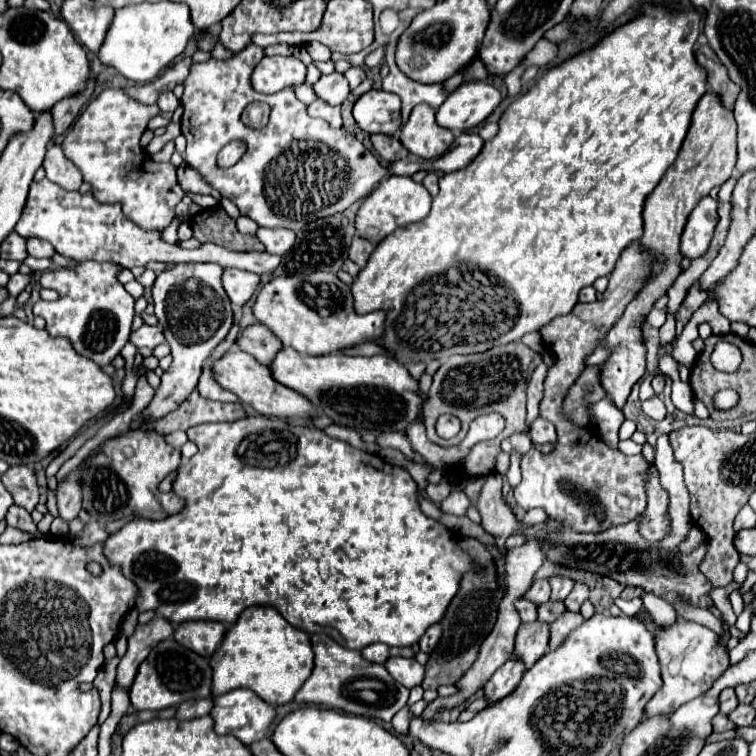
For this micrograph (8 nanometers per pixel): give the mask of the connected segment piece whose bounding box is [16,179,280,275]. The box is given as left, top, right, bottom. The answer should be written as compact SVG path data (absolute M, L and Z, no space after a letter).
M34 181L30 185L26 209L16 225L16 231L22 237L38 237L54 245L56 253L64 257L72 257L76 261L96 259L96 261L112 261L126 269L132 269L136 265L146 265L148 261L162 261L162 263L218 263L220 267L236 267L244 271L252 271L256 275L272 273L280 265L278 255L270 253L236 253L222 249L214 243L204 243L200 249L180 249L178 245L170 245L162 239L162 231L158 229L142 229L134 221L130 221L118 203L104 205L98 203L92 193L78 193L78 191L64 191L60 185L52 181Z

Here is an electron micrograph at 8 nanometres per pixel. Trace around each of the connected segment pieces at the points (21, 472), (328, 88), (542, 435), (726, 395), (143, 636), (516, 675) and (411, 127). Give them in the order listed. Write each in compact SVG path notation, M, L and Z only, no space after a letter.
M24 465L10 467L2 475L2 483L12 493L16 505L20 505L28 511L32 511L36 507L36 503L38 503L38 483L36 483L34 471L30 471Z
M334 71L330 75L322 75L318 83L314 83L314 91L328 105L342 105L350 93L350 87L344 75Z
M538 417L532 427L530 427L530 437L532 437L532 445L552 445L552 451L558 445L558 435L556 435L556 427L548 421L544 421L542 417Z
M726 389L726 391L720 391L720 393L716 393L716 397L714 397L714 403L716 403L716 409L730 409L730 407L734 407L736 405L736 401L738 401L738 395L736 393L732 393L730 389Z
M154 617L152 621L138 625L132 637L128 637L128 651L118 665L118 685L130 689L138 665L148 657L150 649L174 633L174 625L164 617Z
M516 659L506 661L498 671L494 671L494 675L484 685L484 699L488 701L488 707L510 695L520 683L522 673L524 673L524 665Z
M416 105L408 123L400 131L400 143L422 159L442 157L454 141L450 129L442 129L436 123L434 109L430 105Z

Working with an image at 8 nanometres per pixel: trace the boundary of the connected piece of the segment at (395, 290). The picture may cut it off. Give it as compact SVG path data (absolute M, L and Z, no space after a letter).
M652 1L642 3L640 13L638 13L634 19L630 19L630 21L624 23L622 27L614 29L612 33L608 33L608 35L606 35L602 41L598 41L594 47L590 47L590 49L586 49L586 51L582 51L582 53L570 57L568 61L564 61L564 63L560 63L560 65L556 65L556 67L552 67L552 69L548 69L548 73L544 73L544 75L536 81L534 87L530 87L524 95L520 95L516 101L512 101L512 103L508 105L508 109L502 113L500 121L498 121L498 127L500 127L500 129L498 129L496 137L490 139L490 141L486 141L486 145L482 147L482 151L478 153L478 157L476 157L468 167L458 169L458 171L454 171L454 173L446 173L446 175L440 177L440 193L438 193L438 195L434 197L434 201L432 201L432 211L430 211L430 215L428 215L426 219L422 219L422 221L416 221L414 225L406 225L406 227L402 227L402 229L396 229L390 237L386 237L382 243L378 243L378 247L374 249L374 253L372 253L370 259L368 259L368 265L358 273L358 277L356 277L354 283L352 283L354 307L358 309L358 313L370 313L370 311L378 311L378 309L384 309L384 311L386 311L386 337L382 337L380 343L382 343L388 351L392 351L400 363L404 363L404 365L408 365L408 363L418 363L418 361L428 363L428 361L432 361L432 359L446 359L446 357L450 357L450 355L482 353L482 351L492 349L492 347L496 347L496 345L506 345L506 343L510 343L510 341L516 341L516 339L520 339L522 335L526 335L526 333L530 333L530 331L538 331L542 325L550 323L554 317L558 317L558 315L568 315L568 313L572 311L572 307L576 305L578 293L580 293L582 287L588 287L588 285L592 285L598 277L610 275L610 273L612 273L612 269L614 269L614 265L616 265L620 253L622 253L630 243L634 243L634 241L638 241L638 239L642 237L642 209L644 209L644 201L646 201L646 197L654 191L654 187L658 185L658 181L662 179L662 175L666 173L666 169L676 161L678 151L680 151L680 147L682 147L682 141L684 141L684 137L686 137L686 133L688 133L692 113L694 113L694 109L696 109L696 105L698 105L702 93L706 93L706 69L696 61L696 47L694 47L696 41L698 41L698 37L700 37L700 33L702 33L702 27L704 27L704 9L694 9L694 7L690 7L690 9L672 9L672 7L666 7L666 5L656 5L656 3L652 3Z

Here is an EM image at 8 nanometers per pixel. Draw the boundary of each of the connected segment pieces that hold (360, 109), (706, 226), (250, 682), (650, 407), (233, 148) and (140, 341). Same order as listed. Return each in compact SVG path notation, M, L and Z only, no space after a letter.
M370 89L354 103L354 119L366 133L394 135L400 125L400 97L382 89Z
M704 197L690 213L684 233L682 233L682 243L680 243L680 251L684 257L696 259L702 253L706 253L712 233L714 233L714 227L718 223L716 207L718 207L716 199Z
M248 607L238 621L226 631L224 641L210 657L212 667L212 695L246 687L270 705L292 701L294 693L312 673L312 645L310 635L294 629L274 607Z
M652 397L652 399L644 401L644 403L642 403L642 411L644 411L648 417L656 419L656 421L660 421L660 419L666 417L666 407L664 407L664 403L662 403L658 397Z
M236 140L224 146L217 157L220 168L229 168L236 164L246 151L244 142Z
M142 325L138 331L132 333L130 341L132 341L136 347L148 347L148 349L154 349L154 347L158 347L160 343L164 343L164 333L162 333L158 327Z

